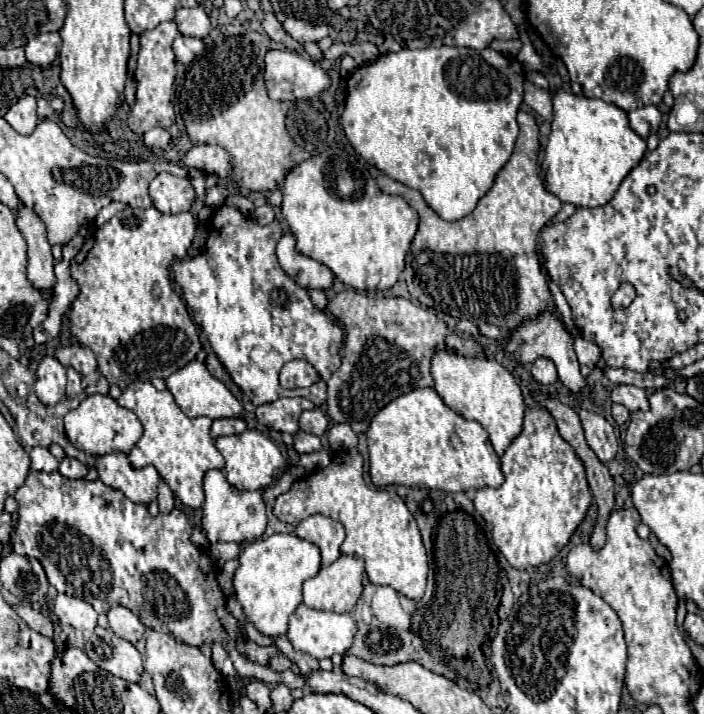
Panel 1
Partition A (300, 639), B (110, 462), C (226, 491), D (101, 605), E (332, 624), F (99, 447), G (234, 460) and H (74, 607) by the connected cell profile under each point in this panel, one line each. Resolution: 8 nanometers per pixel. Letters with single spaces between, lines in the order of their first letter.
A E
B
C
D
F
G
H

